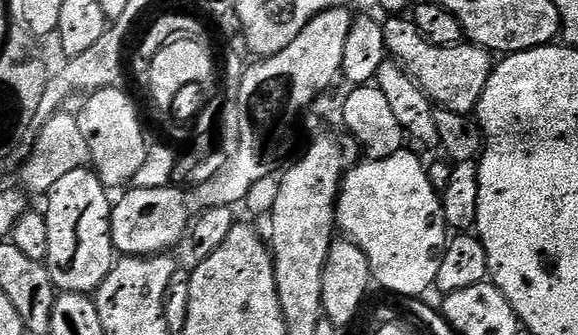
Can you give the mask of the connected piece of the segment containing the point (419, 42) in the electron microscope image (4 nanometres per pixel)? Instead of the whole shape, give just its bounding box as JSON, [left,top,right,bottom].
[384,17,495,115]

